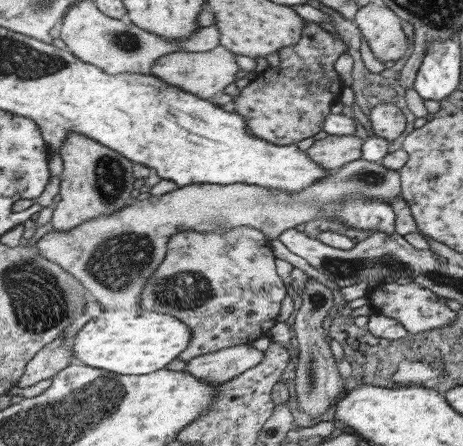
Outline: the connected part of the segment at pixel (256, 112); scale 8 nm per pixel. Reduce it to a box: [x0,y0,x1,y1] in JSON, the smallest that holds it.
[230,20,346,145]

